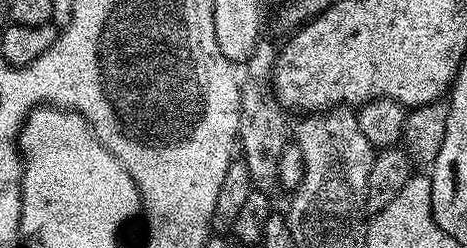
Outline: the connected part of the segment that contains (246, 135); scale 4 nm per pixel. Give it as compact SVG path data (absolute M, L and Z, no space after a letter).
M260 40L252 51L243 68L247 77L240 79L240 118L237 131L238 145L241 159L251 174L254 185L267 188L277 179L279 157L289 143L289 121L287 122L285 109L278 102L276 93L272 91L272 75L274 63L277 61L278 49Z

